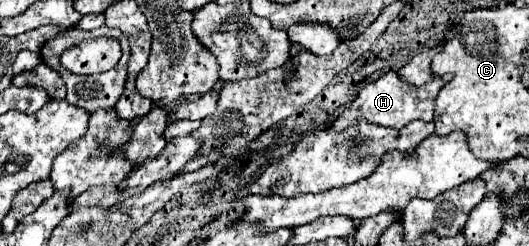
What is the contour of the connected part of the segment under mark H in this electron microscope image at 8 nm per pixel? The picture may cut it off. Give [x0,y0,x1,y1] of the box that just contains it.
[333,73,443,131]

